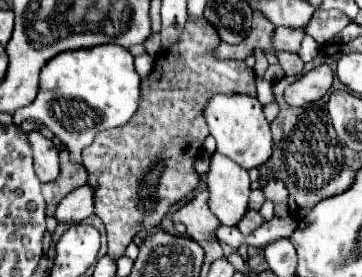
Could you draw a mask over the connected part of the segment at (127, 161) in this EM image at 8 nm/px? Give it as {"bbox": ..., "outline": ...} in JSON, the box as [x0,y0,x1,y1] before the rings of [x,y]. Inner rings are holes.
{"bbox":[82,18,256,260],"outline":[[[204,18],[194,22],[188,20],[178,44],[170,52],[164,52],[156,60],[150,76],[142,80],[142,102],[136,114],[130,118],[130,122],[126,126],[96,134],[92,146],[82,150],[82,162],[88,170],[88,182],[94,184],[96,188],[94,214],[100,216],[100,220],[106,226],[108,256],[112,260],[118,260],[126,252],[126,246],[146,224],[148,228],[158,226],[168,208],[198,186],[198,174],[194,172],[192,164],[204,138],[208,136],[208,126],[202,116],[202,108],[208,102],[208,98],[216,92],[224,94],[244,92],[256,96],[254,74],[250,72],[248,66],[244,66],[244,62],[216,60],[212,56],[212,50],[218,46],[218,42],[220,38],[216,30]]]}

